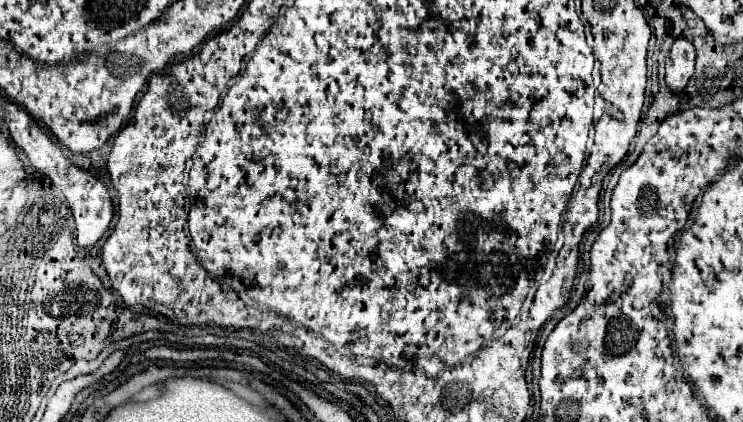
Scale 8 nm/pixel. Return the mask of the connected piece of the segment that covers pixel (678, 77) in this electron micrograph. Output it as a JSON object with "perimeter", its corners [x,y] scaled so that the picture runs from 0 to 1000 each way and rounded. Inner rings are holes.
{"perimeter":[[[911,88],[895,140],[895,192],[903,216],[914,220],[925,206],[935,159],[935,111],[925,88]]]}

